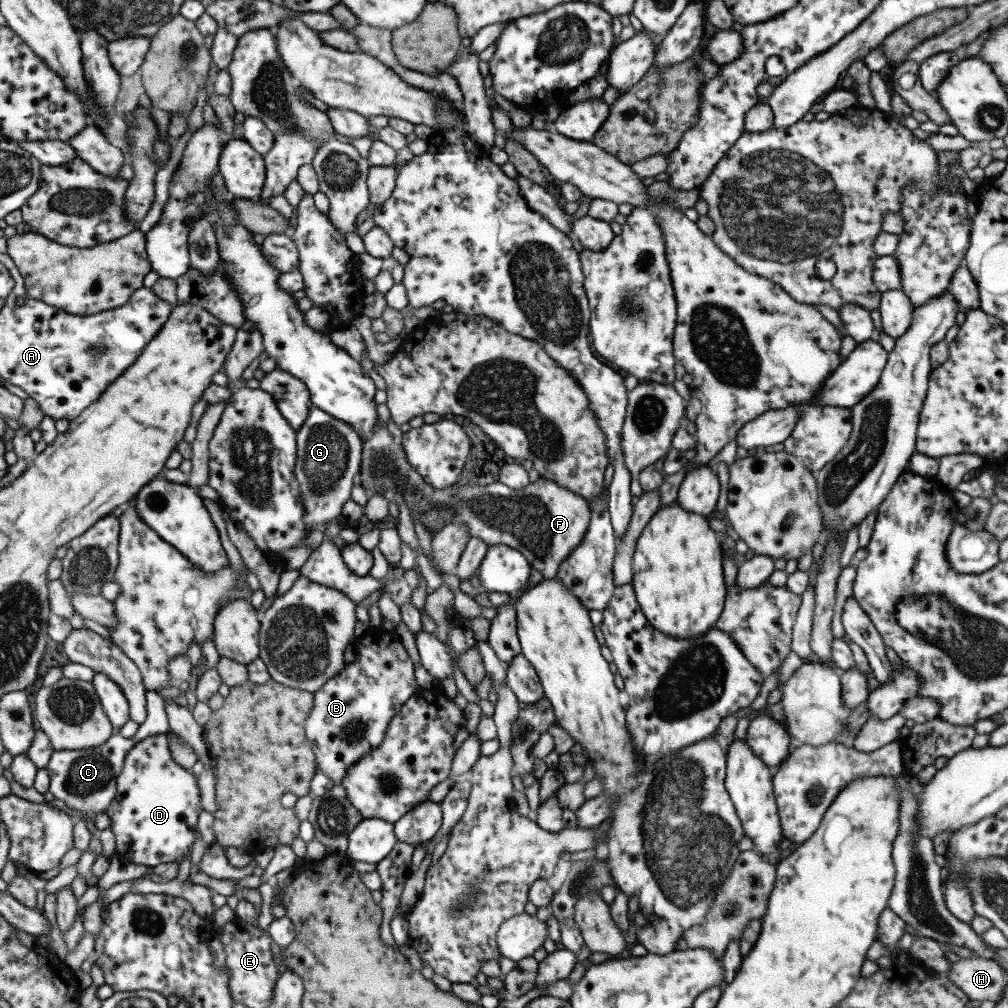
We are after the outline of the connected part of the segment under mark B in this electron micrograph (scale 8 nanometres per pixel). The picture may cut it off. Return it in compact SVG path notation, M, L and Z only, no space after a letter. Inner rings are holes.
M381 632L375 642L361 646L355 660L345 663L333 678L325 681L319 690L312 694L312 705L304 720L303 730L309 746L312 748L316 766L325 773L334 784L340 784L345 769L361 758L369 749L380 745L385 736L385 729L393 714L413 694L414 666L403 649L401 642L393 632Z

